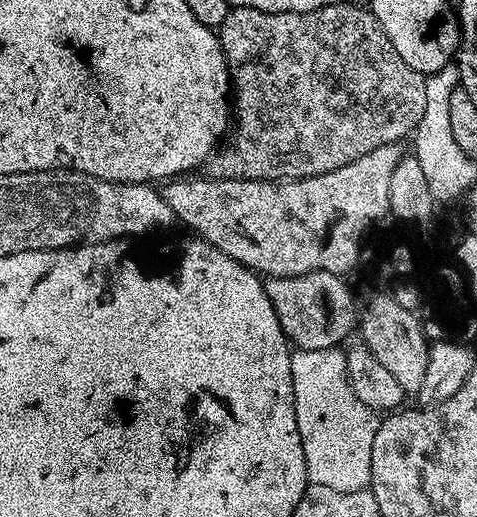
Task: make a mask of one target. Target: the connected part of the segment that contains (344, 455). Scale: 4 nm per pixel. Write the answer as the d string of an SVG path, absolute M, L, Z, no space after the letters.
M339 347L291 352L291 372L293 373L293 397L297 429L301 433L301 445L305 453L305 469L308 484L328 487L334 491L365 491L371 485L371 458L373 457L373 437L379 428L380 416L357 401L357 393L347 380L347 357Z

